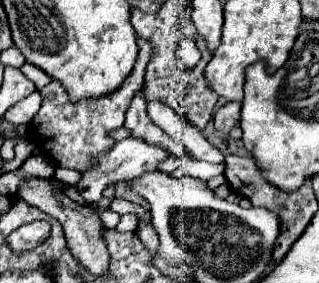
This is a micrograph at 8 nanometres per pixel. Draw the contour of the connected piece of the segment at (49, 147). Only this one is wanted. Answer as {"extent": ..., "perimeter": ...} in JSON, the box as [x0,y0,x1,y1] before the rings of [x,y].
{"extent":[31,38,153,170],"perimeter":[[[139,38],[139,48],[141,50],[139,50],[139,58],[135,62],[133,72],[125,78],[121,88],[115,90],[109,96],[101,96],[101,98],[95,98],[95,100],[93,98],[91,100],[81,100],[81,102],[73,104],[69,100],[67,92],[63,90],[63,86],[57,80],[51,80],[47,86],[43,86],[39,90],[41,96],[43,96],[43,106],[41,106],[39,114],[33,118],[33,122],[31,122],[33,142],[43,152],[43,156],[49,158],[55,166],[73,168],[73,170],[85,170],[85,168],[91,166],[91,162],[95,160],[97,154],[109,150],[115,144],[115,140],[109,138],[107,132],[123,126],[125,112],[129,108],[129,100],[133,100],[133,96],[143,86],[145,68],[149,64],[153,44],[149,40],[145,40],[145,38]]]}

